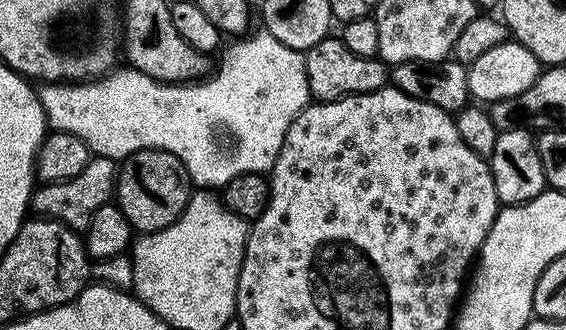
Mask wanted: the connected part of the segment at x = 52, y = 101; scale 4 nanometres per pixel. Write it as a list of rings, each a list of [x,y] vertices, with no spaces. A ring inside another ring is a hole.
[[[263,29],[257,31],[258,33],[254,35],[249,34],[231,42],[234,44],[223,53],[217,69],[215,66],[215,69],[208,76],[187,83],[164,83],[150,77],[148,74],[142,73],[140,70],[134,70],[131,67],[122,69],[120,67],[105,76],[89,81],[57,81],[55,83],[43,84],[37,90],[37,95],[43,107],[43,113],[47,117],[48,128],[57,134],[78,137],[87,144],[88,150],[93,156],[104,156],[107,159],[117,161],[123,161],[134,153],[144,150],[174,153],[186,165],[188,175],[192,178],[193,186],[200,189],[222,189],[234,177],[245,175],[247,172],[267,174],[271,172],[273,165],[277,161],[278,153],[284,147],[286,133],[289,131],[290,125],[296,120],[298,113],[304,111],[305,107],[309,106],[312,98],[309,93],[309,81],[306,77],[305,54],[301,51],[290,49],[289,46],[282,44],[282,42],[278,41],[268,31]],[[224,131],[228,131],[228,135],[232,141],[232,148],[230,149],[218,144],[218,133]]]

